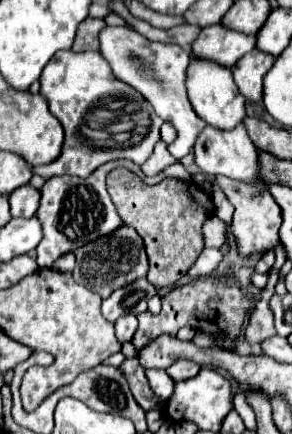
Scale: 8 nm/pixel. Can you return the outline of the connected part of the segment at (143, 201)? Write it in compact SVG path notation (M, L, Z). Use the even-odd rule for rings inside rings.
M115 168L109 172L107 190L123 222L133 226L145 242L149 256L147 280L157 290L173 286L181 276L185 276L203 250L201 226L205 218L213 214L211 196L205 194L195 182L181 182L175 178L165 178L155 186L147 186L127 168Z

